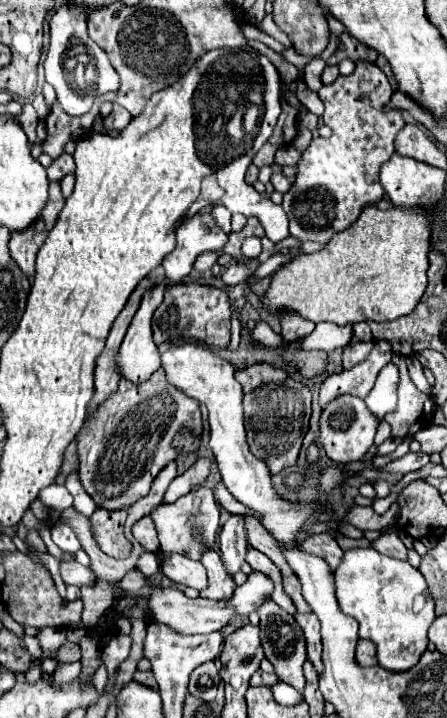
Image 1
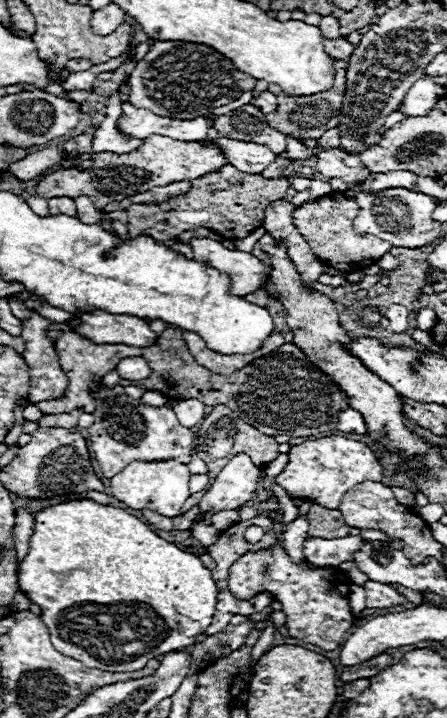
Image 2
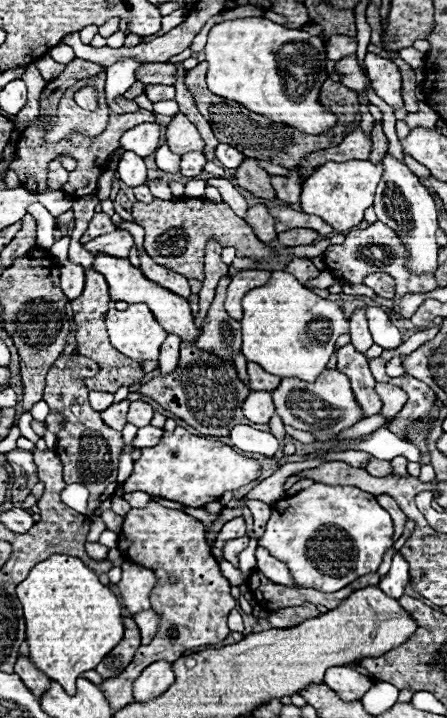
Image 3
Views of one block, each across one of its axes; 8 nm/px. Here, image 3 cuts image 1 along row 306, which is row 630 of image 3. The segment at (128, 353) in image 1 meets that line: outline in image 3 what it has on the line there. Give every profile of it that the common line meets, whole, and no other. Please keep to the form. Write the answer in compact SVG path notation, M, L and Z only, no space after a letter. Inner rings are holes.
M148 610L148 612L134 614L134 620L136 620L136 624L138 624L142 644L150 644L150 640L154 638L154 634L156 634L156 630L158 630L158 624L160 624L158 614L156 614L154 610Z

